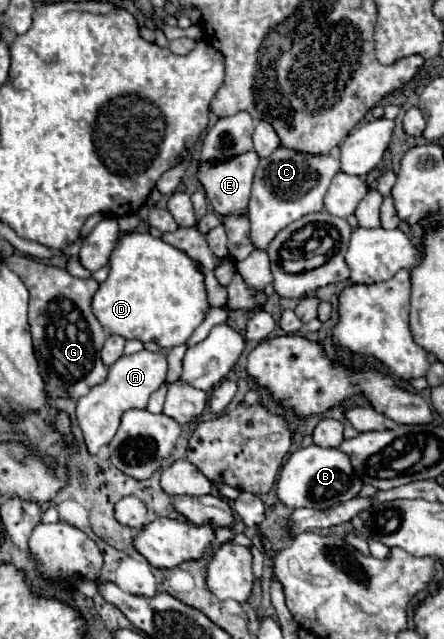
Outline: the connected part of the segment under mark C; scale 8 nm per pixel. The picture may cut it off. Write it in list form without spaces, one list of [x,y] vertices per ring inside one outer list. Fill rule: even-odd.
[[[278,146],[268,158],[260,160],[254,176],[248,220],[250,238],[256,248],[268,248],[272,238],[288,224],[310,212],[324,210],[324,194],[332,178],[340,172],[340,160],[334,154],[304,154],[286,146]]]

